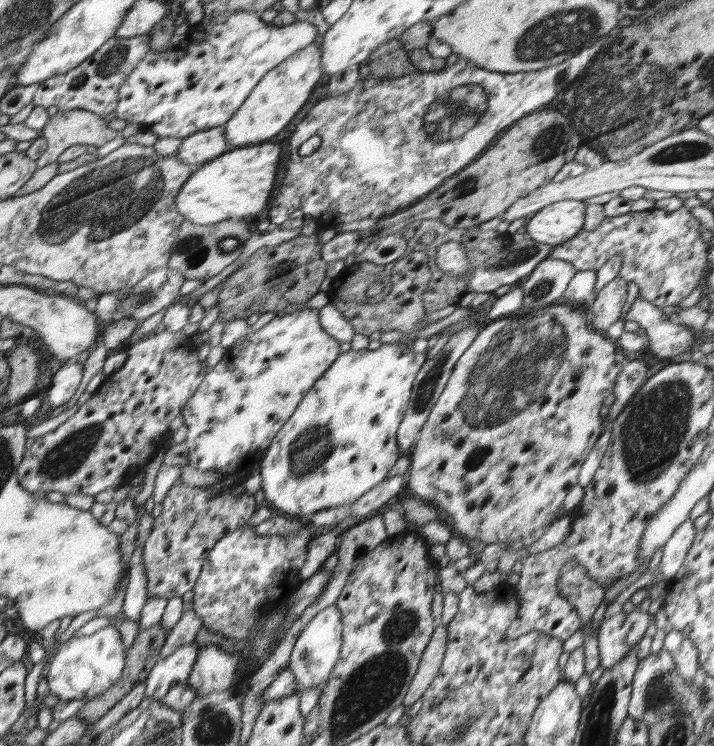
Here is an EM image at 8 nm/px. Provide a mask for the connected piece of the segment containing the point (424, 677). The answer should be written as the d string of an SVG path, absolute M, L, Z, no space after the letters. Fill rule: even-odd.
M444 625L436 626L431 640L421 656L415 677L411 680L408 693L403 699L404 707L411 707L429 688L440 670L448 644L448 630Z

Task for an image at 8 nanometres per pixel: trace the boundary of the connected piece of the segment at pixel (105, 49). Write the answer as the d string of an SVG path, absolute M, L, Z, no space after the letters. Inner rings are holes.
M141 34L132 38L112 37L108 39L94 54L83 60L68 73L50 78L39 84L32 102L35 106L48 109L56 106L58 111L88 110L90 113L105 116L114 112L118 106L118 90L124 84L126 75L143 59L150 50L149 35Z

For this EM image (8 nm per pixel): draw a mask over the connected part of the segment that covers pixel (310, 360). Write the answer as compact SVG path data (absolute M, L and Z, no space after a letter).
M303 309L274 317L258 331L249 331L241 345L229 351L206 374L181 410L184 424L188 426L187 460L191 467L204 472L214 471L224 476L236 475L237 482L246 478L250 468L260 465L270 441L292 416L299 402L311 386L330 368L340 354L340 342L320 326L318 309Z

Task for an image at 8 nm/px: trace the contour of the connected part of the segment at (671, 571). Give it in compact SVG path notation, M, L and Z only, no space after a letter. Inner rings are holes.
M686 519L663 546L662 562L656 571L656 583L670 582L676 576L676 572L682 568L684 558L686 558L697 533L694 530L694 524L693 520Z

